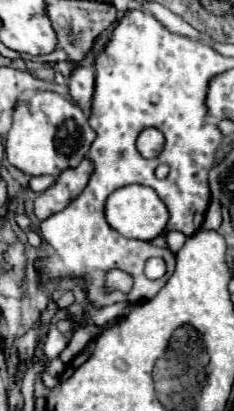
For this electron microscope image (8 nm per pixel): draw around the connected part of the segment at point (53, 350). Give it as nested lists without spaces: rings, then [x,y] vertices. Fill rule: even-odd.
[[[57,318],[51,322],[51,330],[47,334],[47,342],[45,342],[45,354],[47,354],[47,360],[51,358],[57,358],[61,354],[61,350],[65,348],[65,338],[63,334],[57,330]]]

